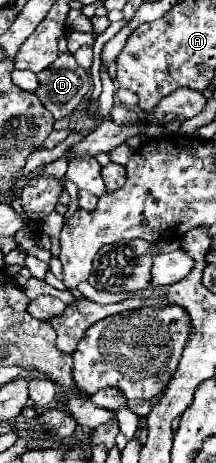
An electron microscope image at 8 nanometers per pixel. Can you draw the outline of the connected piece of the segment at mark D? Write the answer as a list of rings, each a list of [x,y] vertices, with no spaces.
[[[61,53],[37,79],[39,87],[35,95],[57,121],[69,117],[91,89],[87,71],[77,65],[71,53]]]

